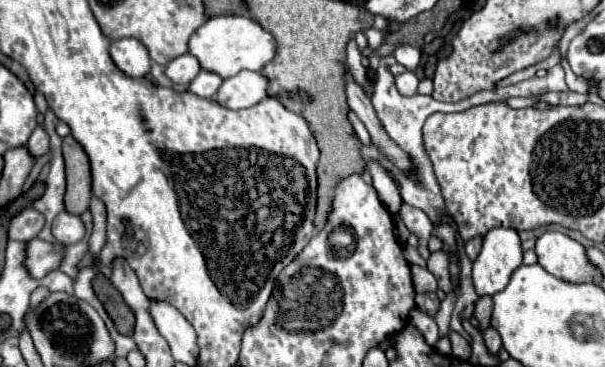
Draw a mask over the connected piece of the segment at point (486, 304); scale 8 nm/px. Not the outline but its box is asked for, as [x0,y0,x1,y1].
[474,296,492,332]

